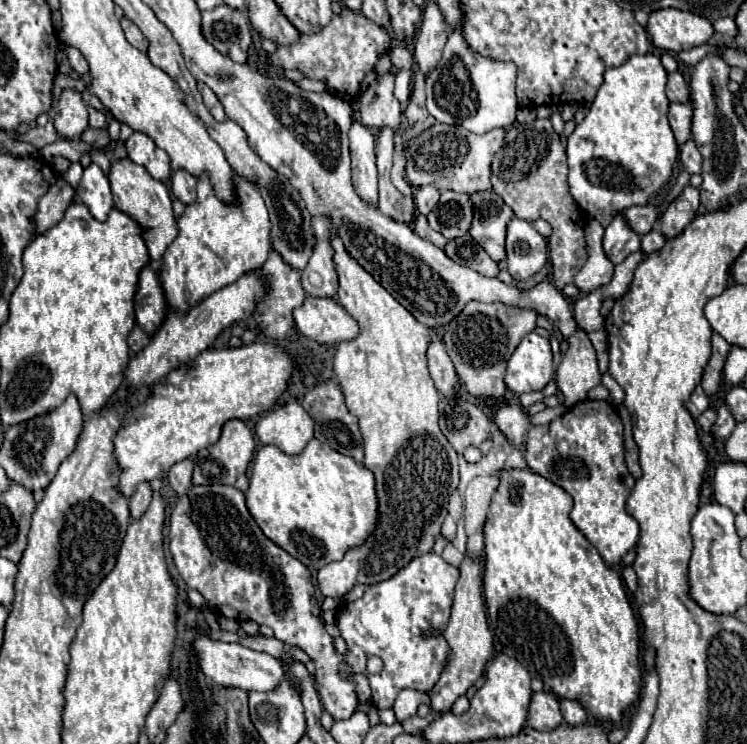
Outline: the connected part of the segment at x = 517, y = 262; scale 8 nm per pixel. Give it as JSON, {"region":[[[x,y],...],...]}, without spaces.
{"region":[[[513,218],[507,226],[507,272],[515,280],[529,280],[547,262],[547,240],[531,222]]]}

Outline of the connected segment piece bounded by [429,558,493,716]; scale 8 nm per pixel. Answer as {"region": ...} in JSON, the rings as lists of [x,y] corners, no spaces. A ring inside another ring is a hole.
{"region":[[[465,558],[459,566],[461,576],[455,586],[455,598],[453,598],[453,612],[447,630],[443,632],[447,644],[449,644],[449,656],[445,670],[441,672],[437,684],[429,692],[431,698],[431,710],[441,716],[443,712],[449,712],[451,706],[459,696],[463,696],[485,672],[487,662],[493,658],[492,632],[487,626],[485,610],[483,610],[483,596],[481,596],[481,566],[479,562],[473,562]]]}

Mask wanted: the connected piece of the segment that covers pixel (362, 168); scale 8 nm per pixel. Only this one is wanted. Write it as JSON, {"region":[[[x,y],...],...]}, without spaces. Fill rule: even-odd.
{"region":[[[353,122],[349,130],[351,168],[355,192],[369,204],[377,206],[377,166],[375,166],[375,138],[361,122]]]}

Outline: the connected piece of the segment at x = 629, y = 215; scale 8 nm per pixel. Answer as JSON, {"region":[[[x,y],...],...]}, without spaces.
{"region":[[[647,204],[647,206],[631,206],[631,208],[621,210],[619,214],[625,218],[627,226],[639,236],[647,234],[653,228],[653,222],[657,220],[657,210],[651,204]]]}

